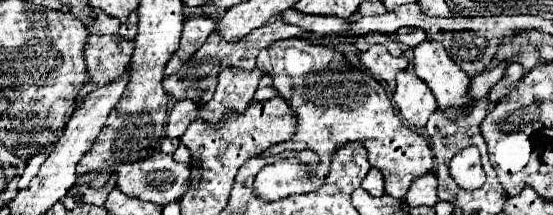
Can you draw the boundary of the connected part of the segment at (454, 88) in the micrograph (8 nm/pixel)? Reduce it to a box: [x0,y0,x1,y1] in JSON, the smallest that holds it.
[414,42,472,118]

